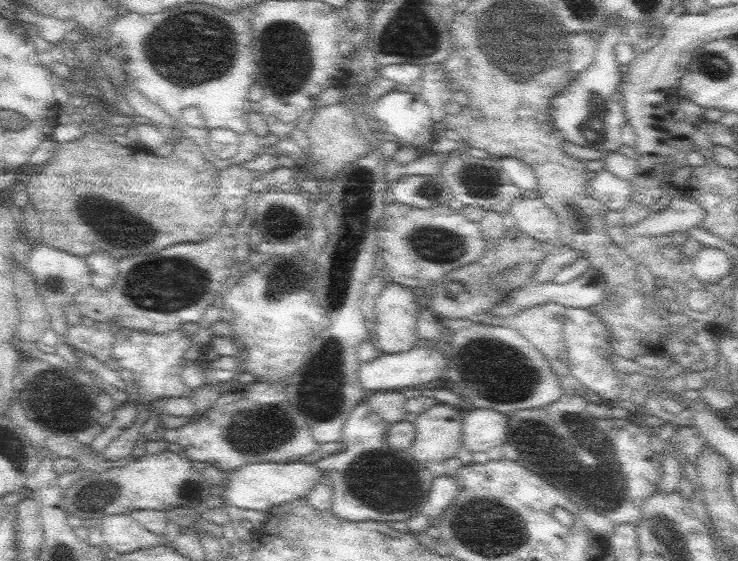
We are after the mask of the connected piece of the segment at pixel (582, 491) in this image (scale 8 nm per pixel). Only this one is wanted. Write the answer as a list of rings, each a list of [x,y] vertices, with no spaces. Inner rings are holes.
[[[562,396],[550,407],[515,411],[508,415],[508,439],[502,445],[507,460],[522,462],[528,470],[548,478],[554,486],[570,496],[588,510],[596,510],[615,526],[634,524],[644,516],[643,504],[646,499],[659,490],[663,475],[661,453],[651,446],[652,429],[636,426],[628,418],[606,418],[600,420],[586,412],[584,396]]]

